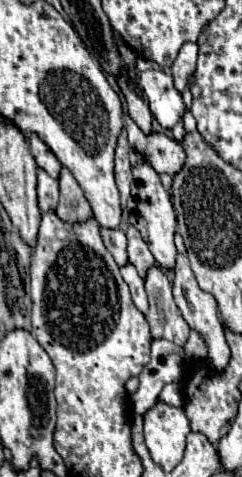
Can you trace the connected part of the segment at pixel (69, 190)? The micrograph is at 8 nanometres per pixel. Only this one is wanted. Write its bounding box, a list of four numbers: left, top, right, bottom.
[56,168,92,224]

